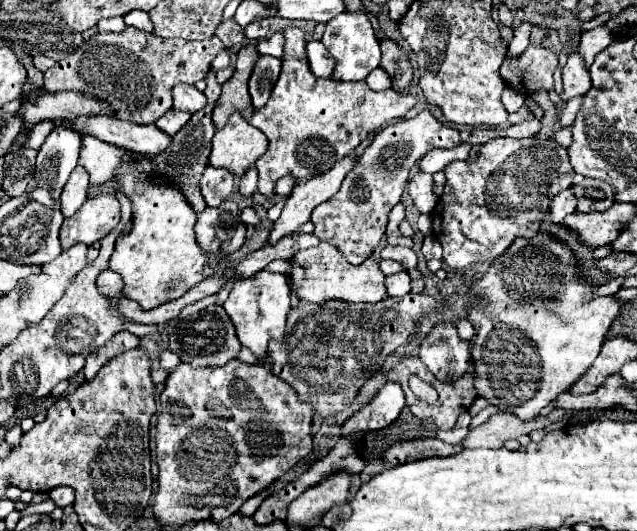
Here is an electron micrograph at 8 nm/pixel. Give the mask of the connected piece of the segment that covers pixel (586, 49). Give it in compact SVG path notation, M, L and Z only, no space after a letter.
M600 24L598 28L586 30L586 32L580 34L580 46L578 46L578 50L580 50L580 54L584 56L586 64L590 66L590 62L592 62L594 56L596 56L596 52L604 50L612 40L614 40L614 38L612 38L610 30L606 28L606 24Z

